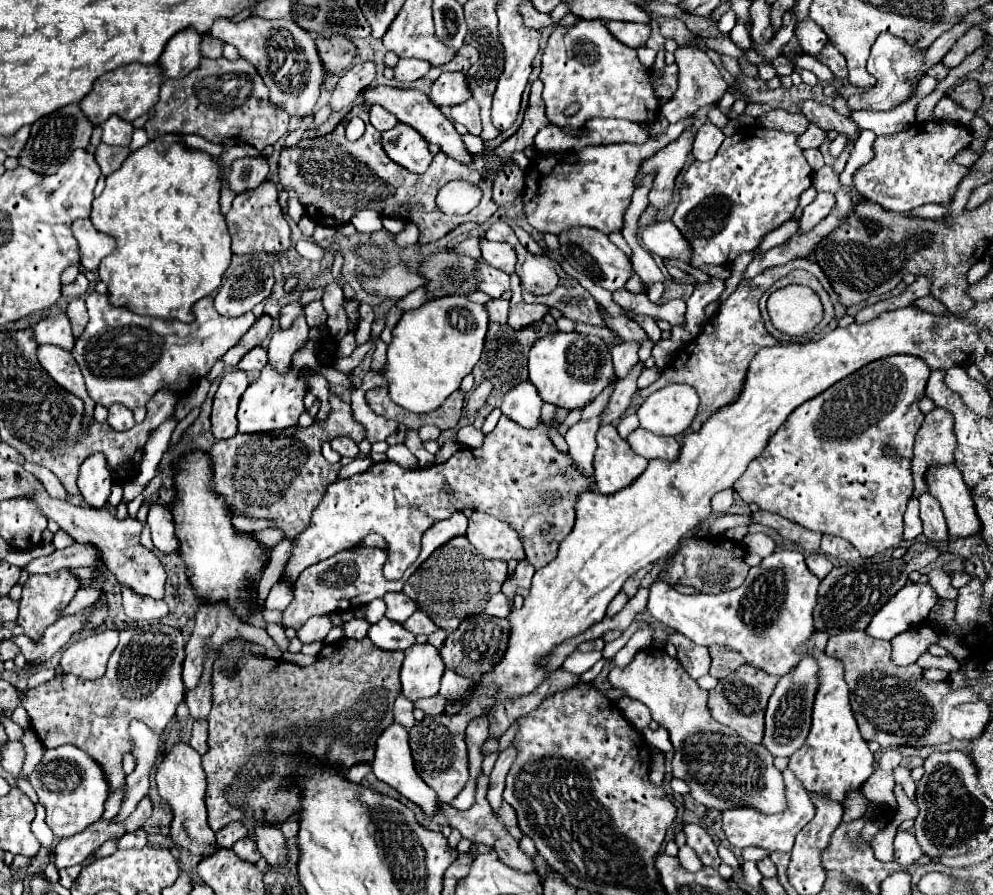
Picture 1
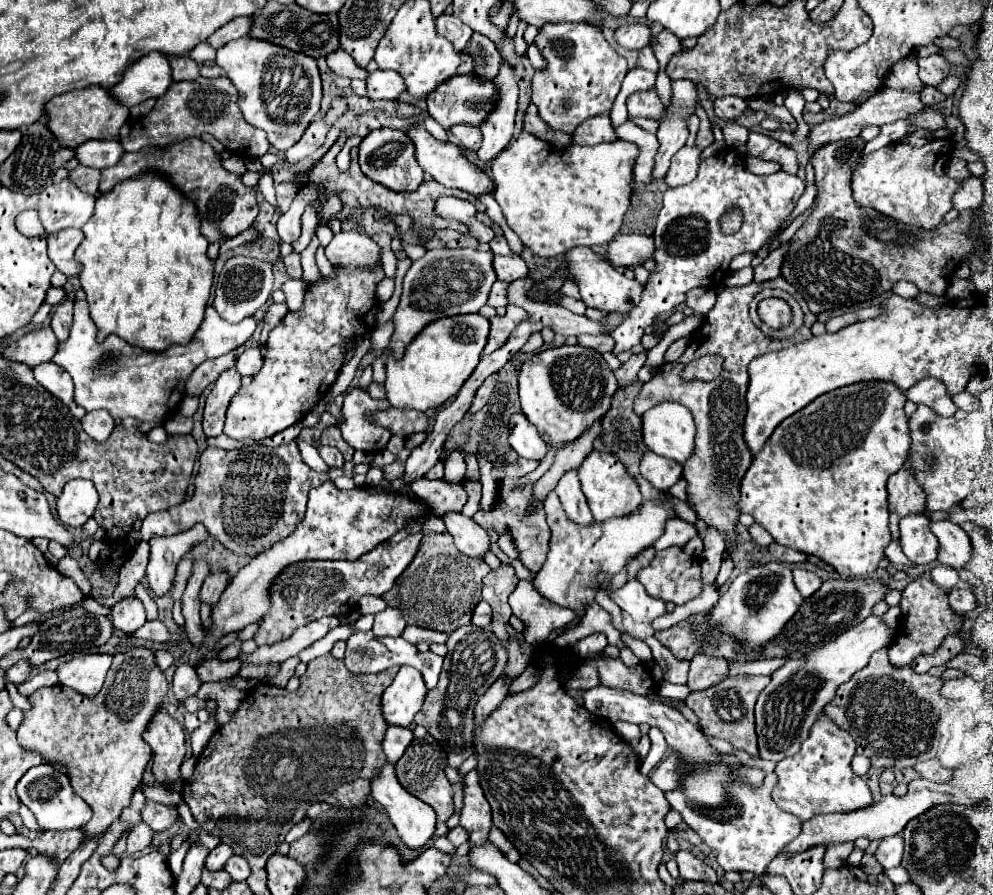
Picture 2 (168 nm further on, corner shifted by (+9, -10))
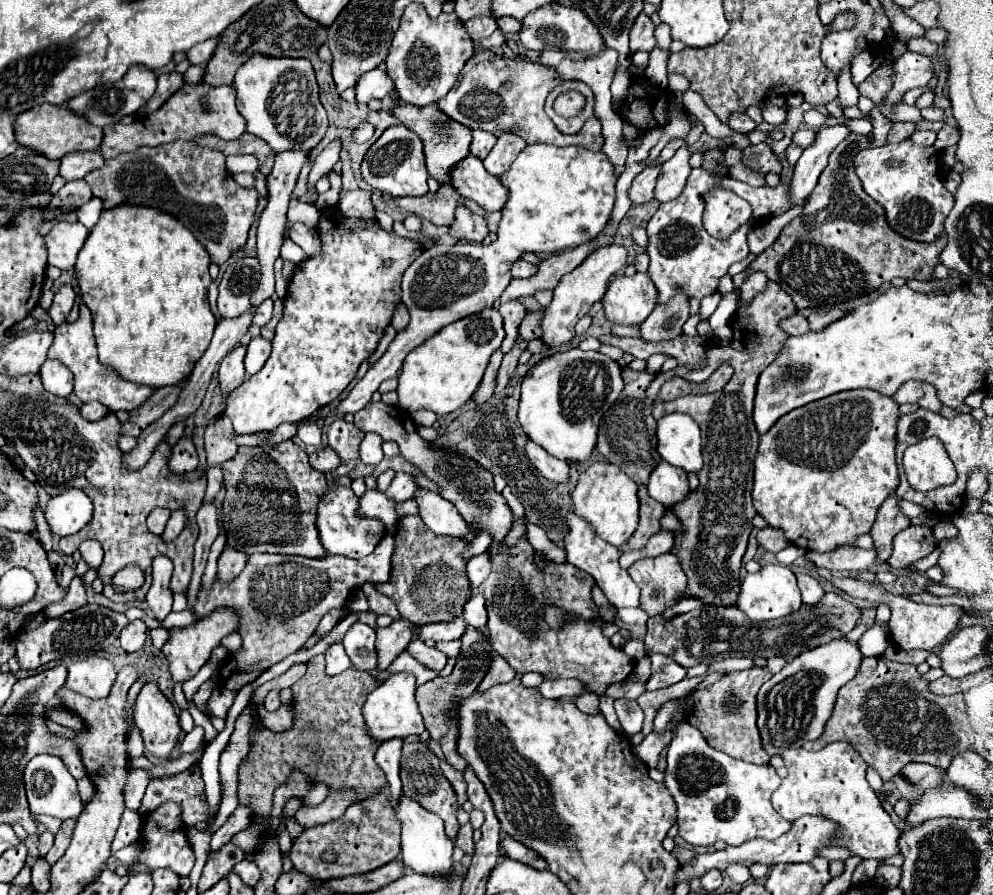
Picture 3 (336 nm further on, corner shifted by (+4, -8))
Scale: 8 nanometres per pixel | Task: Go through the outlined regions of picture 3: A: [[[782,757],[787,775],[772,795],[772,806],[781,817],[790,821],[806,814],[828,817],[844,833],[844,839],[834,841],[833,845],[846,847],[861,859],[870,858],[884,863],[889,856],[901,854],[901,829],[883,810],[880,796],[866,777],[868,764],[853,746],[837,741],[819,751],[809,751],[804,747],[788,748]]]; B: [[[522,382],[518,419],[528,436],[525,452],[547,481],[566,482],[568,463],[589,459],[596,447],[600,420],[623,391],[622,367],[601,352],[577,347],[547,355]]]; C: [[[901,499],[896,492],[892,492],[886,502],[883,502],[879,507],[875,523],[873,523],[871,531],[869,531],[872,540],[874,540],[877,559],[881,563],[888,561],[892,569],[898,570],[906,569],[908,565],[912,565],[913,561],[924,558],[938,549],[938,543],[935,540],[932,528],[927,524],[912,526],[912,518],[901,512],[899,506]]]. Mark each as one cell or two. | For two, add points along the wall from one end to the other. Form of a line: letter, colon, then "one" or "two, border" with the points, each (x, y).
A: one
B: two, border (528, 439), (530, 438), (549, 453), (563, 459), (567, 463)
C: two, border (910, 525), (902, 529), (892, 539), (892, 550), (887, 558), (888, 560)

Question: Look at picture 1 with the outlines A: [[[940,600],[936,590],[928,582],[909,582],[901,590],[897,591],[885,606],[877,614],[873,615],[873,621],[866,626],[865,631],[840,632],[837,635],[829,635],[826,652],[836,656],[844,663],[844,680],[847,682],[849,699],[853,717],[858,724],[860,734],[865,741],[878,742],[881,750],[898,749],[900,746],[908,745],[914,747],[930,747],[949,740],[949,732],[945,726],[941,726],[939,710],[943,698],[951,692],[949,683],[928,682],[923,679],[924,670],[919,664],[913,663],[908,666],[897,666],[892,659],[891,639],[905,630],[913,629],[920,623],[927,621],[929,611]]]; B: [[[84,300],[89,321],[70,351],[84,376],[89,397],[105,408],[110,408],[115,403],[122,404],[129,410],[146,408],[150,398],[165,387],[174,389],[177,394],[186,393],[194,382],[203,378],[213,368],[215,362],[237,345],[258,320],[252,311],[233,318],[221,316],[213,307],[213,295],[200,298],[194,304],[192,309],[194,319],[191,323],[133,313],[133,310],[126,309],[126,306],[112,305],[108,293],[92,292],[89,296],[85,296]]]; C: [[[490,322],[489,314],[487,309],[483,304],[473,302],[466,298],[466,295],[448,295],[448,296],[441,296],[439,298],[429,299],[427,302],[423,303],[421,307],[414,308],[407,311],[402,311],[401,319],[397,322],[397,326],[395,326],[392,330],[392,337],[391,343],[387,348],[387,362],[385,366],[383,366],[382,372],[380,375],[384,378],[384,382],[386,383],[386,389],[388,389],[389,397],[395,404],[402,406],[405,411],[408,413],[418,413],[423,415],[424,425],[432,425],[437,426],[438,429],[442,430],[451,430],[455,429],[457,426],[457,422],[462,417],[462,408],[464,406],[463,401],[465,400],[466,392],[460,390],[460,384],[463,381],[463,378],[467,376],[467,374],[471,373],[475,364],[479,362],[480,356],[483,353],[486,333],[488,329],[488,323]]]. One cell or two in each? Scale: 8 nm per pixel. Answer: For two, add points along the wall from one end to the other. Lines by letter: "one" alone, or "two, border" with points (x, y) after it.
A: two, border (863, 631), (872, 637), (889, 641)
B: one
C: two, border (459, 389), (455, 389), (439, 406), (423, 416)

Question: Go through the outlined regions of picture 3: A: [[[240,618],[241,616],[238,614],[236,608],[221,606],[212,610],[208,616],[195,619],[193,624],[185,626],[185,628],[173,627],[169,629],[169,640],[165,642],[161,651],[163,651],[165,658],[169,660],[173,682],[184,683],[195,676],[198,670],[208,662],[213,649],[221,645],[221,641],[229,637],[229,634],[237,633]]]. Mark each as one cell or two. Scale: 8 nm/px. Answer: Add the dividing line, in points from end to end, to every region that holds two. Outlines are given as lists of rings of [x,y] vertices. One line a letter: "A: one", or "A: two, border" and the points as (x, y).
A: one

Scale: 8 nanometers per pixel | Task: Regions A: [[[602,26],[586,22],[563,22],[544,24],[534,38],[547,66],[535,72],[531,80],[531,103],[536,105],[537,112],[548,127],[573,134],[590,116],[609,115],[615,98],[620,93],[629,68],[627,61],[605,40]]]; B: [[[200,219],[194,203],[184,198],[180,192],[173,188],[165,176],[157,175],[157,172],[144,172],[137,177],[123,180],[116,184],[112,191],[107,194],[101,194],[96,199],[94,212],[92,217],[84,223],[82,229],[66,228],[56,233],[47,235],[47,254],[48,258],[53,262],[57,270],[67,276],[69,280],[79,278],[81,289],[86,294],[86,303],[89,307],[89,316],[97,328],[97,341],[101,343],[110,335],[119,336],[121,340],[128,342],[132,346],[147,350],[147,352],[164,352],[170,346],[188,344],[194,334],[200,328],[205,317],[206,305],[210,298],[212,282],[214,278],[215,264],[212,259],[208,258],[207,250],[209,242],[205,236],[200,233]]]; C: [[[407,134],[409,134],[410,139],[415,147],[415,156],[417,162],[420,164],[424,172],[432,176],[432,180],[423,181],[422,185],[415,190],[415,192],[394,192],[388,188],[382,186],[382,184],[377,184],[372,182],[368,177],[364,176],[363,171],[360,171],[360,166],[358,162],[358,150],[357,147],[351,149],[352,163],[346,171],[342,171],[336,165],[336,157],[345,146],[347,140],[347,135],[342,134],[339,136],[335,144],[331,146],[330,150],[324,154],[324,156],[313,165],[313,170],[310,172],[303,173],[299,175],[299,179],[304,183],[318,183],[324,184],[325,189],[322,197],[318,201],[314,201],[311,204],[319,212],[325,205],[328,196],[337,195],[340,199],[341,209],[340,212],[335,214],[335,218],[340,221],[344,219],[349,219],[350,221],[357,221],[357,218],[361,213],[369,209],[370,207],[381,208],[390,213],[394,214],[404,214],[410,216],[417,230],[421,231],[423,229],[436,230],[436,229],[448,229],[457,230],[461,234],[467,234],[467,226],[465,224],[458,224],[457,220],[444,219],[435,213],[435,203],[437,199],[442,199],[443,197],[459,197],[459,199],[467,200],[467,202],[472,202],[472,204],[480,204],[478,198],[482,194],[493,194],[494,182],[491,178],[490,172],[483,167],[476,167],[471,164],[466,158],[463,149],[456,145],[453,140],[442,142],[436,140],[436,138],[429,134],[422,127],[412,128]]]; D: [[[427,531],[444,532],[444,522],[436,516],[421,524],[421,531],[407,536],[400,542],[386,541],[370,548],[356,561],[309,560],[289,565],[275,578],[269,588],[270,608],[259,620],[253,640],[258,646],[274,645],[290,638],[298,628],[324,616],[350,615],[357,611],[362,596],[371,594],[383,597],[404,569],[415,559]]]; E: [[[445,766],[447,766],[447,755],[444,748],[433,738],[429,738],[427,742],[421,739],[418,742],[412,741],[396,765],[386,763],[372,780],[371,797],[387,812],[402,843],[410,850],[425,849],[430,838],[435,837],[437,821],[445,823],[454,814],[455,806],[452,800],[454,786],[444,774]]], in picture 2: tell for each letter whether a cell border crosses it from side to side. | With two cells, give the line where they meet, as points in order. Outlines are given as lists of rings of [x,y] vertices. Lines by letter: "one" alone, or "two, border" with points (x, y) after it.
A: one
B: two, border (81, 229), (83, 238), (74, 253), (74, 258), (80, 265), (77, 277)
C: two, border (432, 179), (448, 187), (462, 189), (477, 198)
D: one
E: two, border (395, 765), (394, 773), (399, 783), (409, 793), (426, 803), (435, 812), (437, 820)

